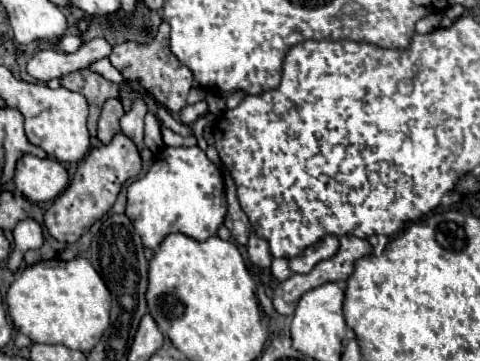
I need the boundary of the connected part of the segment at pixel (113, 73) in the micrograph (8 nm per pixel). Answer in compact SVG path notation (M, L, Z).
M100 59L98 63L90 63L88 69L94 71L94 73L100 73L102 77L106 77L106 79L110 79L110 81L114 81L114 83L124 83L124 77L110 65L108 59Z

